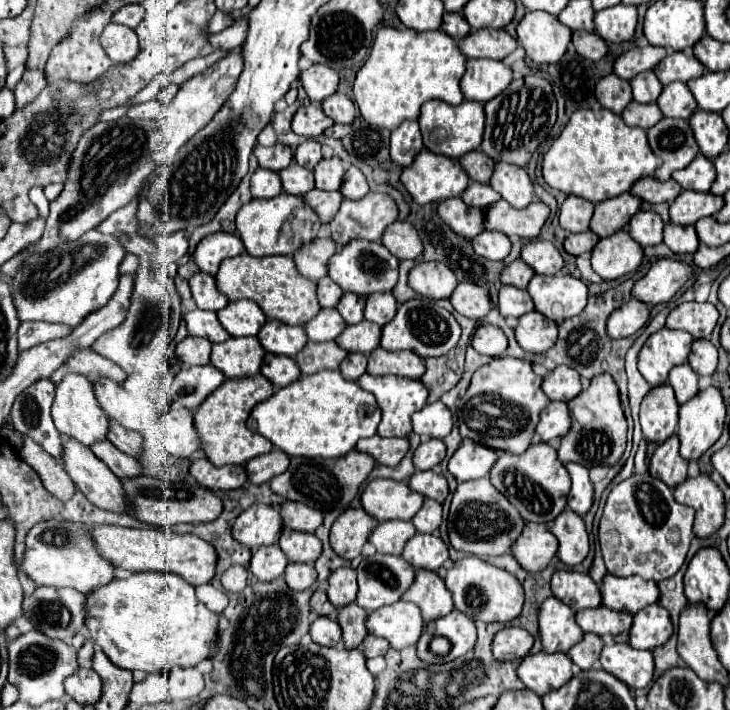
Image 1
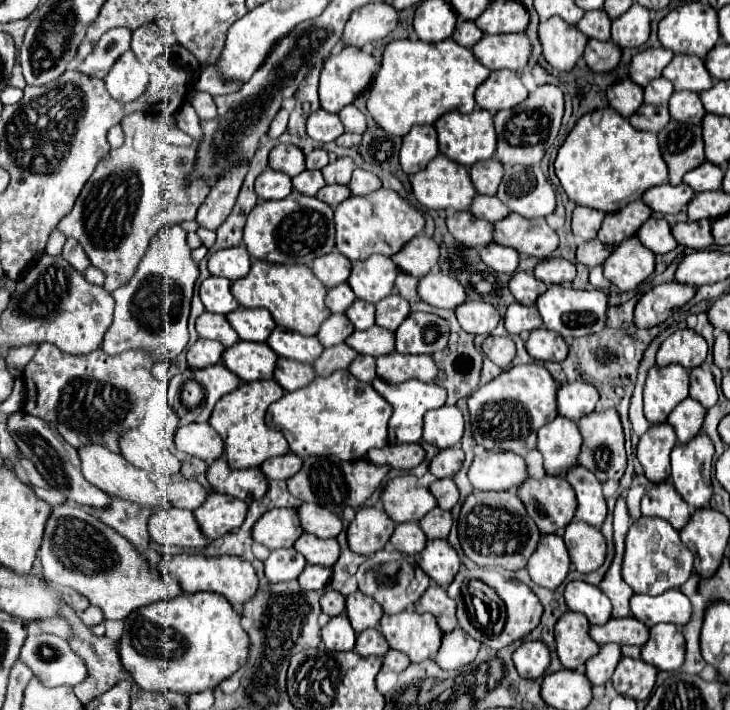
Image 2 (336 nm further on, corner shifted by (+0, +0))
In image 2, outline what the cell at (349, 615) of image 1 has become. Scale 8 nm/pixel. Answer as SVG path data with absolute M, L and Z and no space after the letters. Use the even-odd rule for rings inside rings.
M366 629L362 633L356 635L356 647L354 651L358 655L378 655L382 657L388 651L388 643L382 637L382 633L378 629Z

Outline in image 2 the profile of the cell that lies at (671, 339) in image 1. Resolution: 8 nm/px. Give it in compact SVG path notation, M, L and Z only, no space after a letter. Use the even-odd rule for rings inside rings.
M672 363L670 367L654 365L644 383L644 413L650 423L666 421L668 413L688 397L690 371Z

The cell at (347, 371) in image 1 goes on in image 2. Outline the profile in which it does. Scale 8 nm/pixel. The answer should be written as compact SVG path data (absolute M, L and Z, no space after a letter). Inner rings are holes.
M358 355L354 359L354 363L348 367L348 371L356 379L360 379L364 383L370 383L376 377L376 359L370 357L370 355Z

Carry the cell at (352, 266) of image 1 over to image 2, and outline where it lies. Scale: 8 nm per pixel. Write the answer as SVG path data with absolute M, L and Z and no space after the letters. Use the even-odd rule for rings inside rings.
M370 255L370 259L352 263L352 273L348 277L348 285L354 295L362 301L378 303L388 297L394 289L398 269L392 259L386 255Z

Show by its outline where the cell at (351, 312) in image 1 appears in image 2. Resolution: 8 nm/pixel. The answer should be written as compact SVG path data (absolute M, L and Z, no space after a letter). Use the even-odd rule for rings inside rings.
M356 299L348 311L346 311L346 317L352 321L352 325L356 329L368 329L374 325L374 305L368 303L368 301L360 301Z

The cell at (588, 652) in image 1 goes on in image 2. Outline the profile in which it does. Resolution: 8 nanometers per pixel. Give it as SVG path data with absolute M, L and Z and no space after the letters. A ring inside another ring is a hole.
M616 643L600 645L598 655L594 655L586 661L586 677L590 679L590 683L592 685L602 685L602 683L610 681L620 657L622 657L620 647Z

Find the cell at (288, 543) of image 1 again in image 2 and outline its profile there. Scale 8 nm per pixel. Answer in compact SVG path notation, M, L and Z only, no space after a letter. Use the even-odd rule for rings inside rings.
M302 533L296 543L294 543L296 551L302 553L306 557L308 563L312 565L324 565L324 567L332 567L332 563L338 559L340 555L340 547L336 539L318 539L310 533Z

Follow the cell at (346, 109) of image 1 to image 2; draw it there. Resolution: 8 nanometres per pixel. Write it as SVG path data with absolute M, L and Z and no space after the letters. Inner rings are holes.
M346 105L338 115L340 115L340 121L344 123L346 131L350 131L350 133L364 133L366 131L366 117L354 105Z

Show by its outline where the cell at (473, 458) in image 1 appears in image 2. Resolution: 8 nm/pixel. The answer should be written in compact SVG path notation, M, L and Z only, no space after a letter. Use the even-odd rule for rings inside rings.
M488 451L474 457L468 479L478 491L506 491L526 479L526 463L510 451Z

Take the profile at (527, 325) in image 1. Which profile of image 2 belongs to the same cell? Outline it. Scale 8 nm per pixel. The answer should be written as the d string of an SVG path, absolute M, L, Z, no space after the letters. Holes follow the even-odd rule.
M538 327L530 331L526 349L536 361L562 361L568 355L568 345L562 339L562 335L554 331L546 331L546 327Z

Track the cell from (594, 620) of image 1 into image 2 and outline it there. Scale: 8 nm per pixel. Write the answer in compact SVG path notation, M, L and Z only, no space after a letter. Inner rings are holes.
M634 617L610 619L604 625L592 625L590 637L598 643L618 643L618 645L644 645L648 641L648 627Z

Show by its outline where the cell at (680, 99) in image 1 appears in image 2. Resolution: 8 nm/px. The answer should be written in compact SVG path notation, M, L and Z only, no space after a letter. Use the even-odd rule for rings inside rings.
M690 91L674 93L670 97L668 109L670 109L672 119L684 121L684 123L694 123L694 125L698 125L702 121L702 117L706 115L706 109L704 109L698 93L690 93Z

